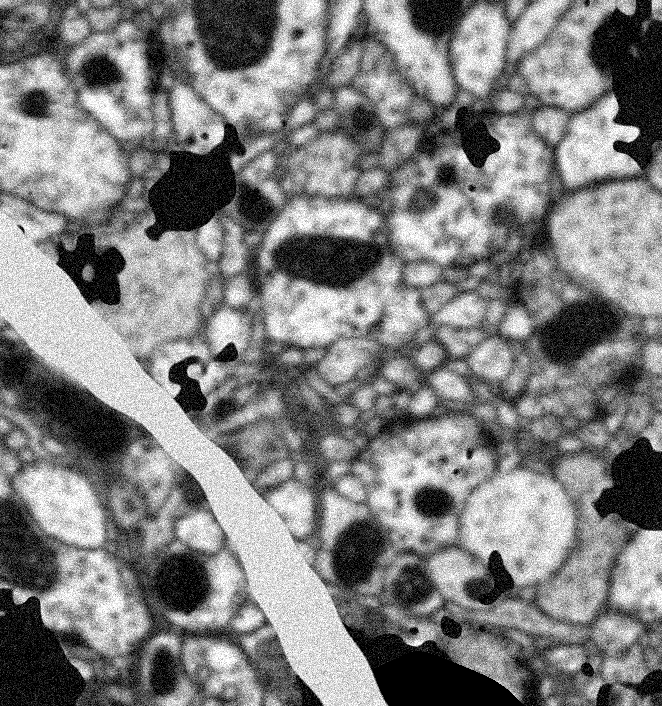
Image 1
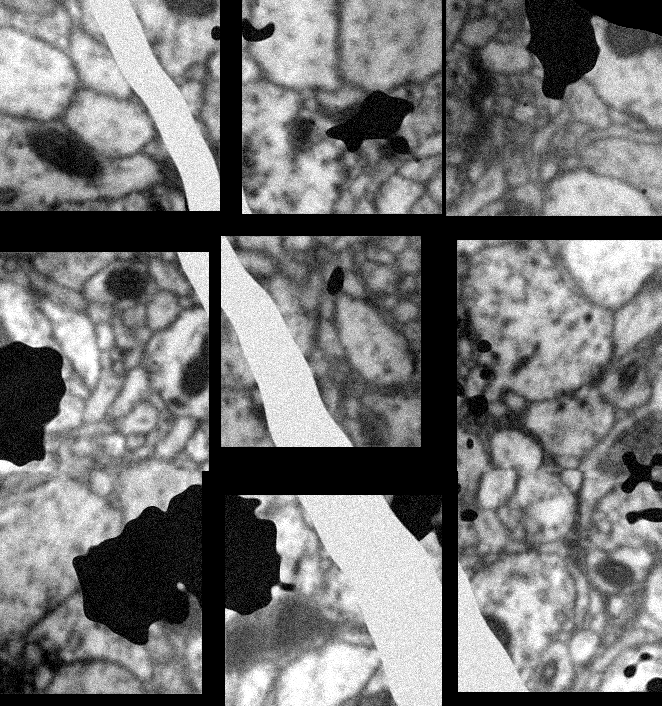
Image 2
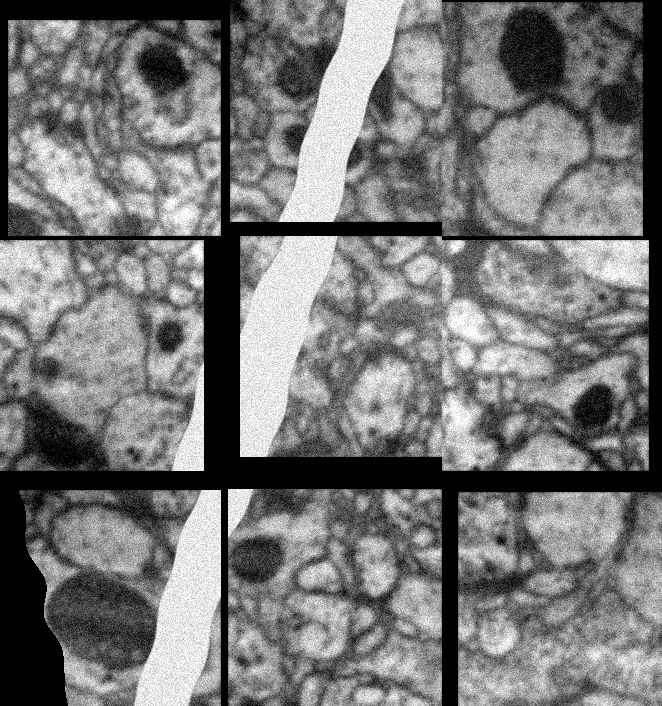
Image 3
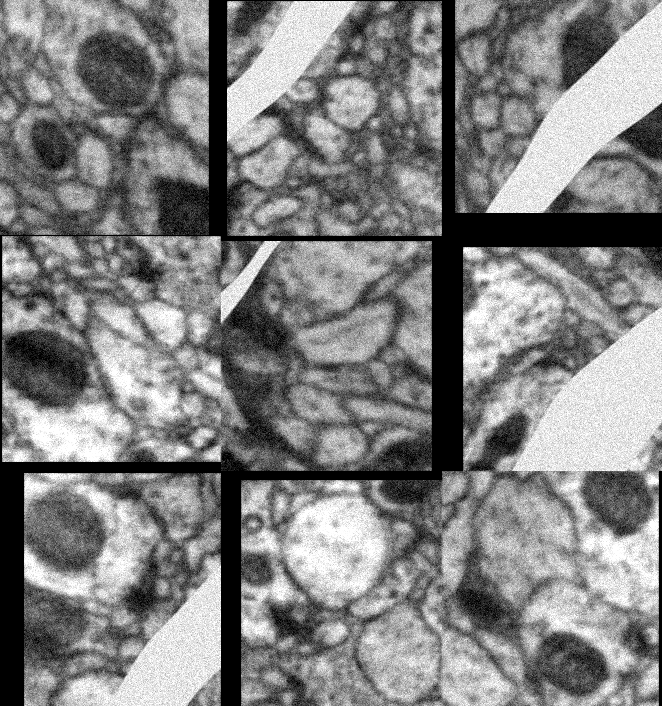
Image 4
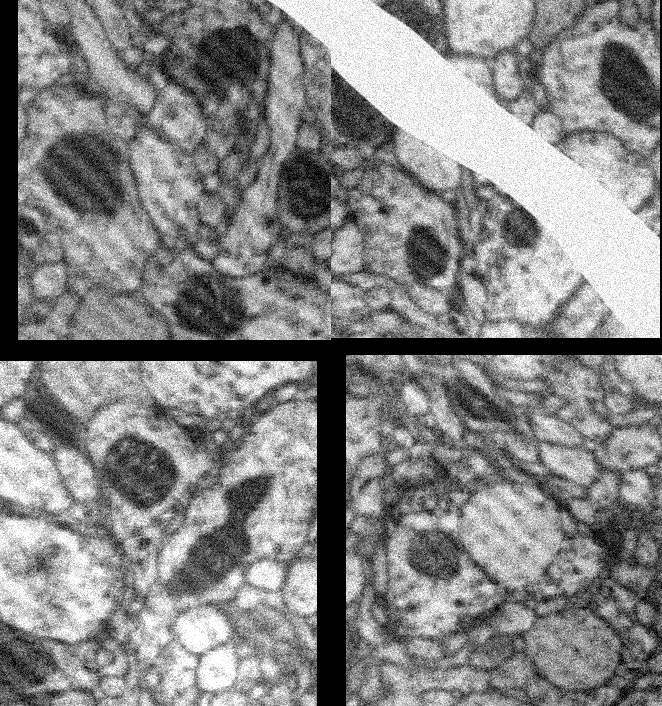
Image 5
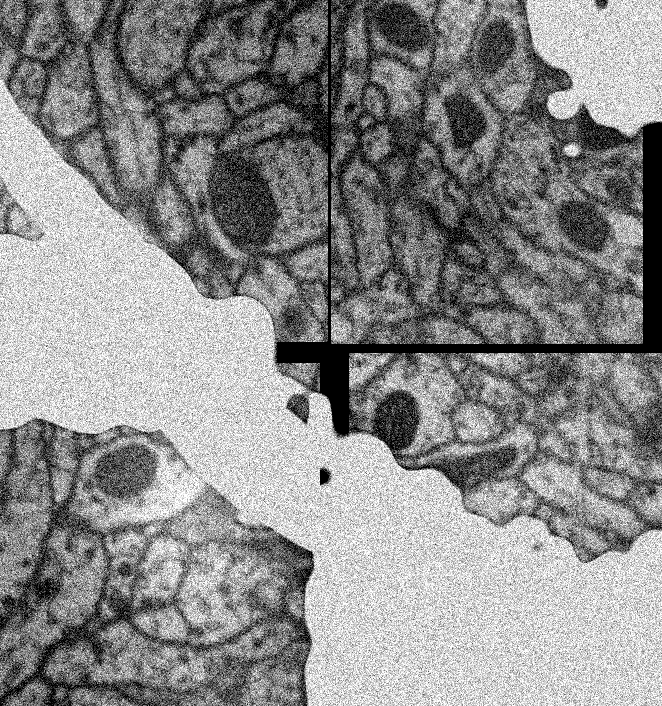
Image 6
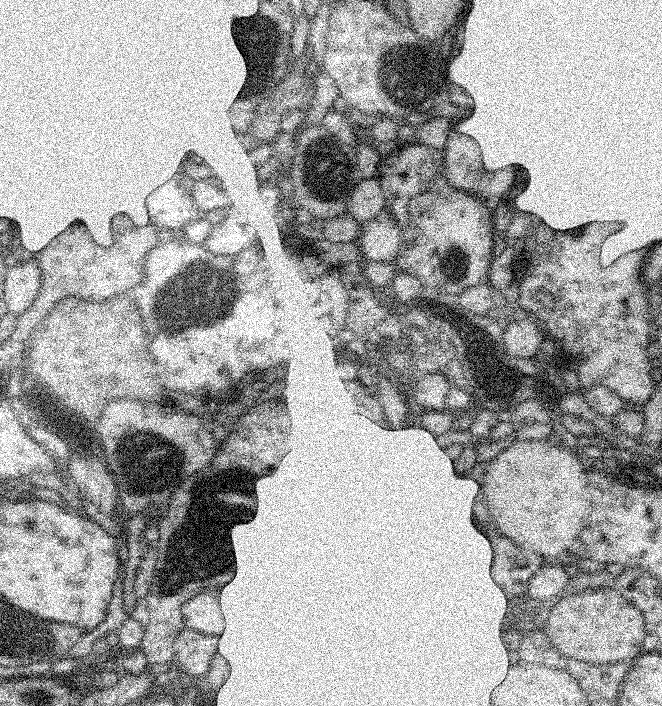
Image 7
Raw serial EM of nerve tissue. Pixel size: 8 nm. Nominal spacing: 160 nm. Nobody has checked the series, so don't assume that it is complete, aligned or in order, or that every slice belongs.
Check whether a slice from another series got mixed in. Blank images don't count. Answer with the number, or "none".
6

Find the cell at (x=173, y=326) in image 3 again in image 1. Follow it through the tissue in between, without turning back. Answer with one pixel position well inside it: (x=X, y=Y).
(x=228, y=332)

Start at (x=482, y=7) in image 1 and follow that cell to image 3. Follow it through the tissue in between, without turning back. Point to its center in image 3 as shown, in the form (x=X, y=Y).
(x=421, y=67)

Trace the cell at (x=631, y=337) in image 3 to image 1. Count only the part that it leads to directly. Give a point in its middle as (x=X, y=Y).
(x=659, y=360)

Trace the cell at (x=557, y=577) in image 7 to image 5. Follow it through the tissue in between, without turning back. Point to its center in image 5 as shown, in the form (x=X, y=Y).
(x=511, y=619)

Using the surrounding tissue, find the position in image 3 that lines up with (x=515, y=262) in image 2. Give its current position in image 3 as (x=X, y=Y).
(x=479, y=430)

